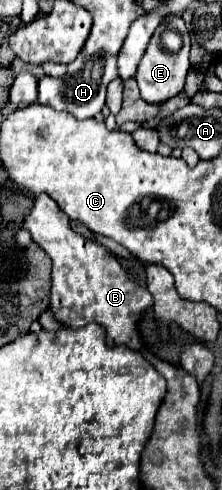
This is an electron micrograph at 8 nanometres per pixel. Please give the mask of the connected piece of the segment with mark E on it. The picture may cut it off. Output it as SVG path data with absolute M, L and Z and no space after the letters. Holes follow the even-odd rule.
M172 18L172 20L164 22L162 26L158 26L158 30L154 32L154 36L148 42L148 48L146 48L144 56L142 56L140 66L138 66L138 72L136 72L136 82L138 82L140 96L142 96L144 102L148 102L148 104L162 104L162 102L178 96L184 90L186 74L188 74L188 68L190 68L188 52L190 52L190 36L188 36L188 30L186 30L182 18ZM164 30L176 30L182 36L182 48L180 48L180 52L172 54L172 52L168 52L168 50L162 48L160 34Z

